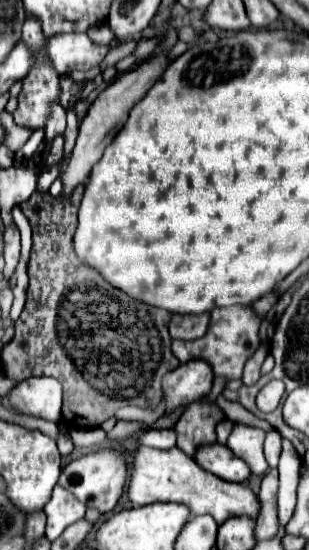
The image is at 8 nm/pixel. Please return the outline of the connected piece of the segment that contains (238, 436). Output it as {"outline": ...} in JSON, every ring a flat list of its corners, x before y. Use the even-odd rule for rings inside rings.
{"outline":[[236,423,228,437,228,447,232,449,234,455,250,465,250,471,254,475,262,475,268,471,268,463,262,453,264,437,266,437,264,429,258,429,252,425,242,425,242,423]]}

